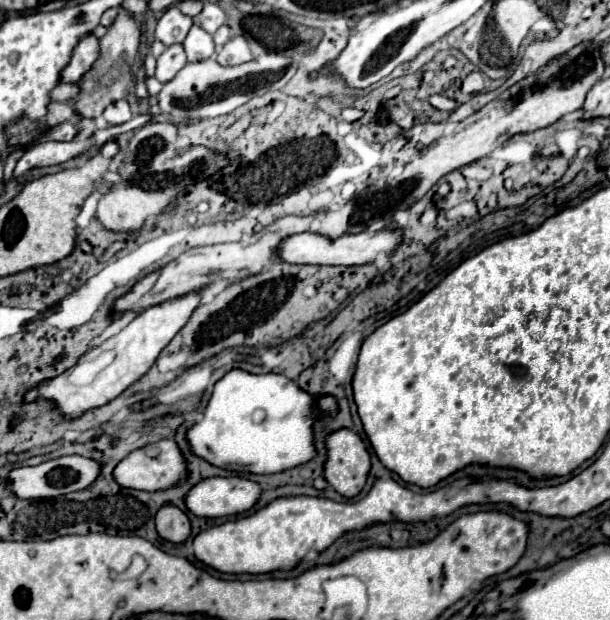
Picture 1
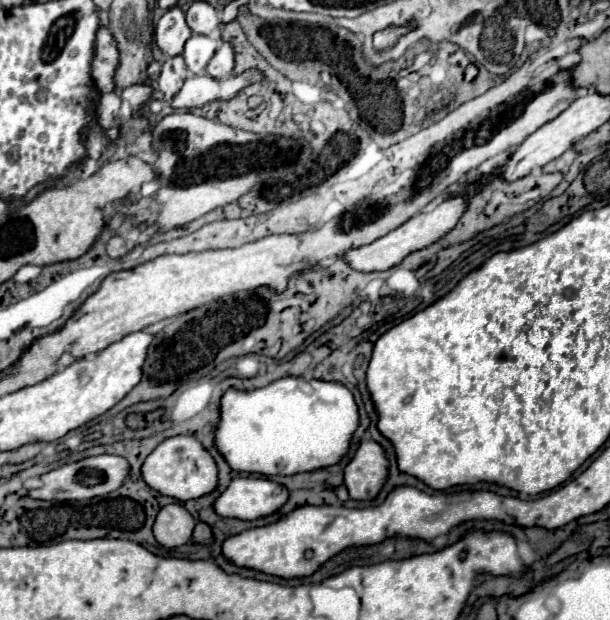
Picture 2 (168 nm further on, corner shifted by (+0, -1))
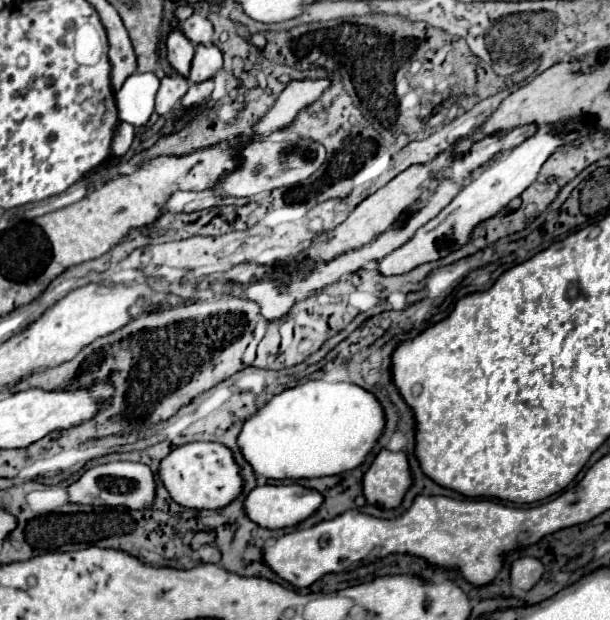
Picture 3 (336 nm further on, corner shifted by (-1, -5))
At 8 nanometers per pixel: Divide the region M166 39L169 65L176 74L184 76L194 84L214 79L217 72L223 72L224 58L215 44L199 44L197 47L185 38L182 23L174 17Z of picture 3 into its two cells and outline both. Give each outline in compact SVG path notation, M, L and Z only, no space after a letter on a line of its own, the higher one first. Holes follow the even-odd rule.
M174 17L171 21L171 29L166 39L166 52L169 65L176 71L176 74L188 79L196 47L185 38L182 32L182 23Z
M199 44L191 65L188 81L194 84L214 79L217 72L223 72L224 58L215 44Z

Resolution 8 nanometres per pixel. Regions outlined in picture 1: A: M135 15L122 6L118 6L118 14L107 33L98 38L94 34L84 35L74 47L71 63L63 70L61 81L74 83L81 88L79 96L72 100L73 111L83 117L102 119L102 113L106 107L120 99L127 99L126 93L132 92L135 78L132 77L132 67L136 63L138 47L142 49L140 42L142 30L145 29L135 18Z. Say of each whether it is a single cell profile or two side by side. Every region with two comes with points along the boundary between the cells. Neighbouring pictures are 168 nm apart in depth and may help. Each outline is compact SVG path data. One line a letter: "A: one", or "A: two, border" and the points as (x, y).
A: two, border (99, 38), (98, 57), (77, 84)

